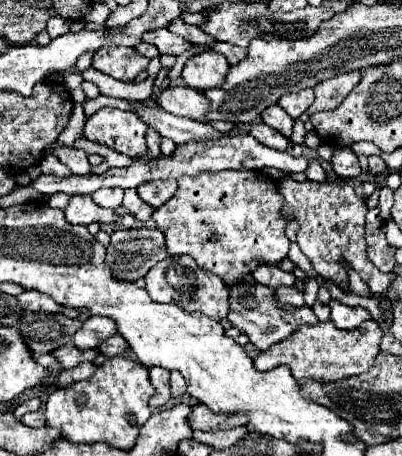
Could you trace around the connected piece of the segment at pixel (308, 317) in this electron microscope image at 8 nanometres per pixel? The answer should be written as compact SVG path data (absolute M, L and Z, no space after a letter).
M250 277L242 279L242 283L238 283L236 291L232 287L228 287L230 291L230 313L228 319L234 327L238 327L244 335L248 335L250 343L258 349L258 351L266 351L270 345L286 339L290 333L294 333L300 325L314 325L318 319L314 315L314 311L310 307L296 307L298 313L290 313L290 309L294 307L282 307L276 299L274 299L274 289L264 287L256 281L252 281Z

